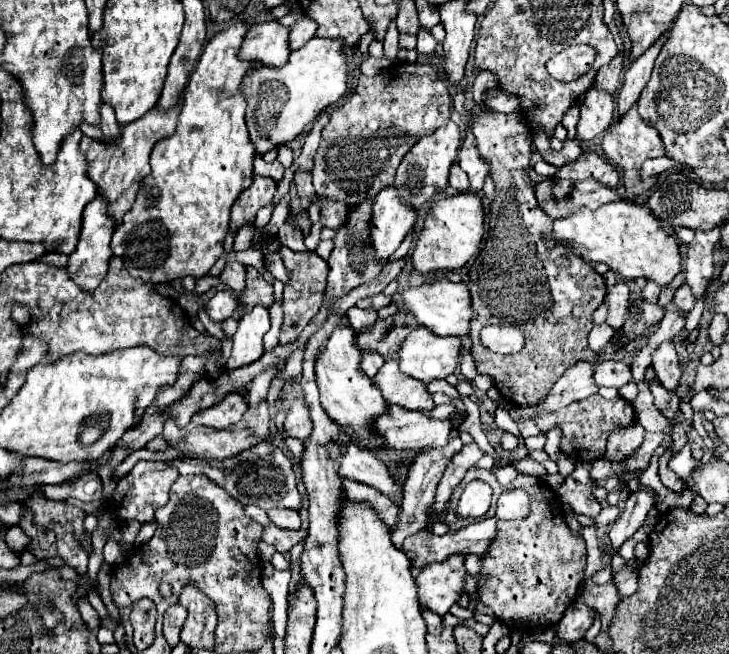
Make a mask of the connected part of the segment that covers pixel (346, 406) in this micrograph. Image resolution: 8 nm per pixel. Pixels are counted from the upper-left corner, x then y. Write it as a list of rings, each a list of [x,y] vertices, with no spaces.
[[[336,326],[332,336],[320,350],[320,354],[316,358],[316,384],[320,390],[322,408],[328,412],[328,416],[336,424],[354,432],[370,448],[382,446],[382,438],[372,432],[370,422],[376,414],[386,412],[386,402],[384,402],[380,390],[360,370],[360,350],[356,346],[356,332],[352,326]]]

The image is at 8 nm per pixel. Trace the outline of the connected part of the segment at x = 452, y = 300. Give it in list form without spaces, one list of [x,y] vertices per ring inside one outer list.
[[[446,278],[436,280],[432,284],[424,282],[420,286],[410,286],[400,292],[400,308],[412,312],[416,322],[428,328],[432,334],[438,336],[464,336],[470,330],[470,292],[462,282],[446,282]]]

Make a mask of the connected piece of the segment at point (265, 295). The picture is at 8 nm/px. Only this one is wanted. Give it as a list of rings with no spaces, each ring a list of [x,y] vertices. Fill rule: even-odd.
[[[246,266],[246,288],[236,294],[236,306],[240,314],[248,314],[256,304],[270,306],[272,302],[274,302],[272,284],[268,284],[256,268]]]

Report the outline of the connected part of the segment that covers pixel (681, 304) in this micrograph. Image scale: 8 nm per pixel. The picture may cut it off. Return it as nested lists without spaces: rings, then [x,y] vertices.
[[[682,284],[676,292],[674,292],[674,304],[672,304],[676,310],[680,312],[690,312],[690,308],[694,306],[694,294],[692,290],[688,288],[688,284]]]

